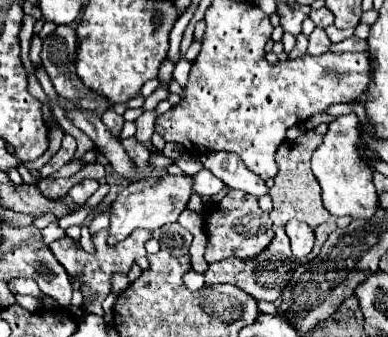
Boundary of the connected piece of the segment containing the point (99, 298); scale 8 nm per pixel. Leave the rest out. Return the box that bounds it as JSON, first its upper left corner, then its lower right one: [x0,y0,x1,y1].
[49,230,151,316]

